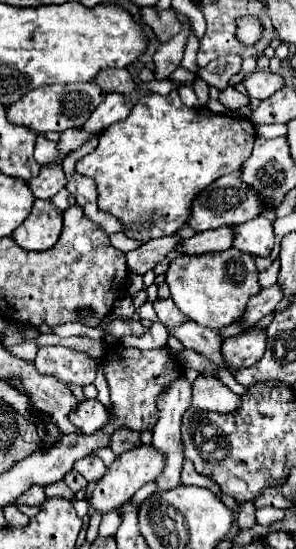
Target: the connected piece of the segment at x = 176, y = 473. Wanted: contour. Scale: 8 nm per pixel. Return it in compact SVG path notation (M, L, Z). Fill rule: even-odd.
M181 376L179 380L175 380L161 396L159 396L159 420L153 428L153 446L159 448L165 458L167 458L167 464L165 464L165 470L163 474L157 478L157 494L159 492L167 492L171 488L177 488L181 486L181 468L183 468L183 440L181 440L181 418L185 414L185 410L191 406L191 384L187 382L185 376Z

